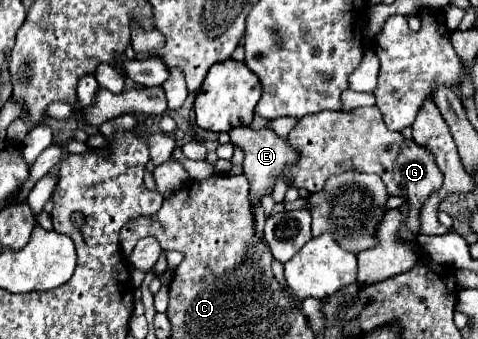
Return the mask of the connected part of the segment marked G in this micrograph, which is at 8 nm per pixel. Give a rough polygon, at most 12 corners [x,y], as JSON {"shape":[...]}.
{"shape":[[376,105],[320,111],[288,139],[292,183],[314,193],[330,175],[376,173],[420,207],[440,189],[432,151],[386,129]]}

